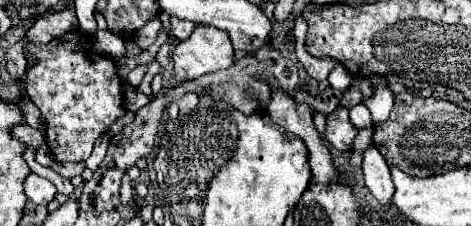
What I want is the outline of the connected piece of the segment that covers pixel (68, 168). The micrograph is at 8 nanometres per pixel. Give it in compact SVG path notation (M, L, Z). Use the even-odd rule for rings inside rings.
M55 161L55 163L51 165L51 169L53 169L55 173L59 173L59 175L63 175L65 179L73 179L75 175L81 175L81 173L83 173L85 163L59 163L59 161Z

